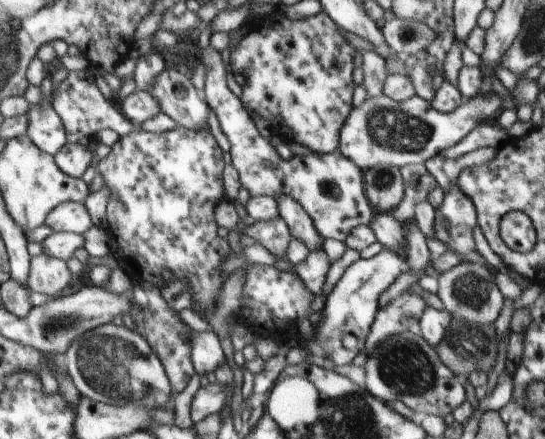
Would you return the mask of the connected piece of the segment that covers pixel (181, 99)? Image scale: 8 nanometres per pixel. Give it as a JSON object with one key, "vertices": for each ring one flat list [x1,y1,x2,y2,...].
{"vertices":[[164,68,147,87,147,92,159,103,161,111,178,125,191,130,208,126,209,105,180,71]]}

